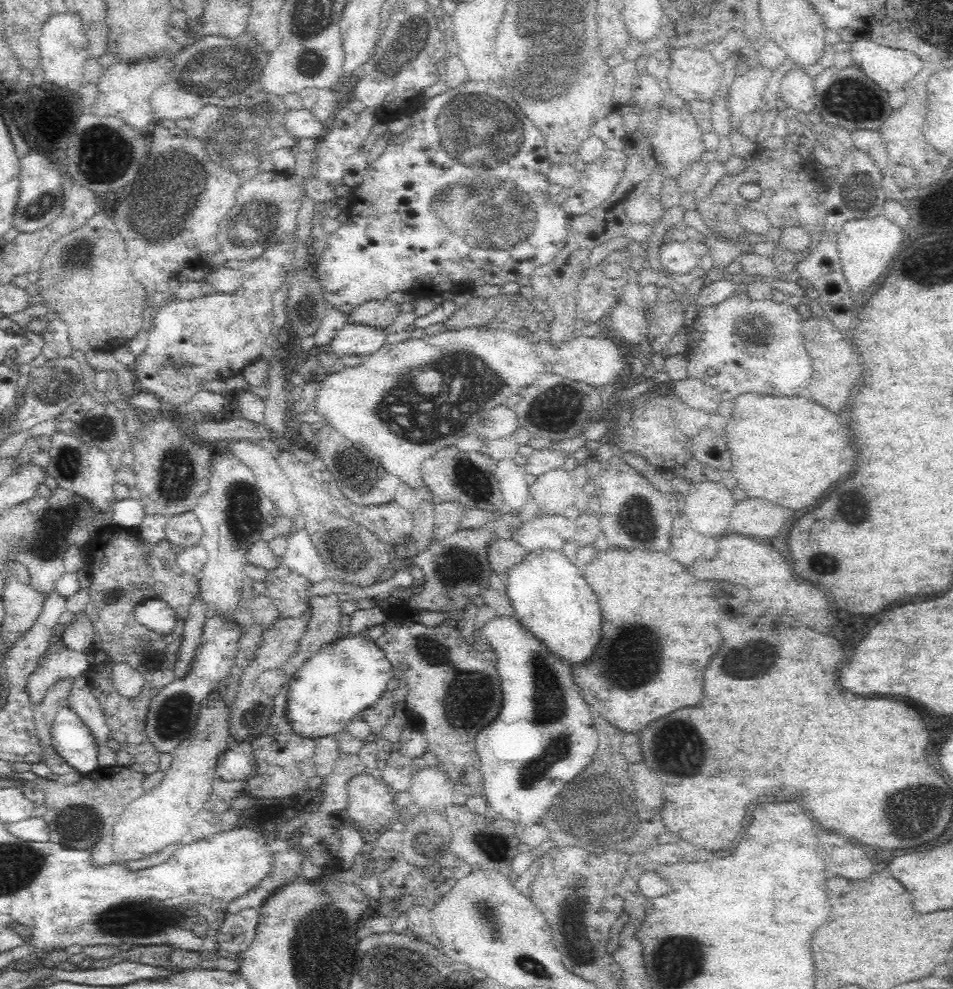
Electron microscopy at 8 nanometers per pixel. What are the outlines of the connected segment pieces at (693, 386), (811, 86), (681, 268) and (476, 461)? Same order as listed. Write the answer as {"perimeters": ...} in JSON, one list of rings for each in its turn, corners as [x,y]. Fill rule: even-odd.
{"perimeters":[[[[686,380],[678,382],[674,386],[676,396],[680,402],[694,410],[704,410],[704,412],[715,412],[722,404],[722,398],[710,385],[704,384],[700,380]]],[[[790,70],[780,84],[780,98],[791,111],[806,116],[815,110],[815,82],[802,70]]],[[[670,241],[661,244],[658,258],[663,269],[672,277],[690,274],[698,266],[698,259],[690,247],[690,242]]],[[[455,446],[442,448],[422,461],[419,468],[421,479],[426,489],[430,490],[436,498],[442,502],[461,504],[463,508],[470,510],[482,510],[498,514],[504,508],[501,490],[494,472],[497,463],[482,451],[459,451]]]]}

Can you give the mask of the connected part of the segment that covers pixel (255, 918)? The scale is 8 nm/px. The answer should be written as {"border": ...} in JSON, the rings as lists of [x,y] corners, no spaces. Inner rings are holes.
{"border":[[[247,908],[236,914],[224,914],[215,936],[216,948],[230,954],[240,955],[244,952],[254,942],[260,914],[260,908]]]}

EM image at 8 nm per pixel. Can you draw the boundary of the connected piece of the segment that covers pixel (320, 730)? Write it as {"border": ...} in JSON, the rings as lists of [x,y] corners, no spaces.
{"border":[[[364,633],[348,634],[324,645],[312,658],[309,658],[290,682],[288,690],[288,720],[294,731],[300,735],[318,739],[326,735],[344,731],[353,716],[378,702],[387,692],[386,684],[394,678],[394,667],[386,651],[374,638]]]}

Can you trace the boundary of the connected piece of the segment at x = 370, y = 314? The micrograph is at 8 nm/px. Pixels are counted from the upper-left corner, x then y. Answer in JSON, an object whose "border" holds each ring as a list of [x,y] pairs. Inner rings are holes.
{"border":[[[385,300],[364,302],[350,310],[350,314],[346,316],[346,325],[383,331],[400,312],[397,304]]]}

